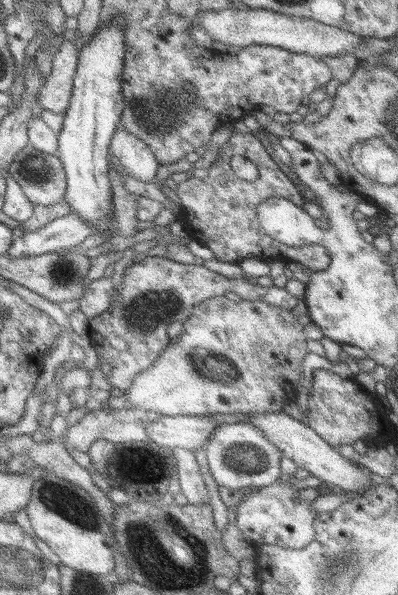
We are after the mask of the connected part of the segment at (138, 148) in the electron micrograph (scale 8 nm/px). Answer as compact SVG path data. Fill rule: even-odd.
M122 125L113 135L109 151L120 160L124 176L143 183L155 181L159 161L142 140L124 130Z

